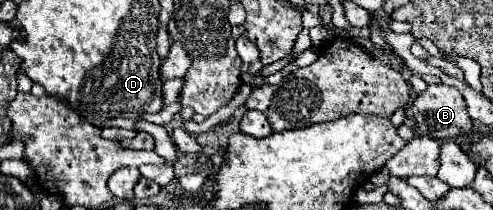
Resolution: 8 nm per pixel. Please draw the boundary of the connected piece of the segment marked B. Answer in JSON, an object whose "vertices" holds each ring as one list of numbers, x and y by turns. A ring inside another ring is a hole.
{"vertices":[[428,85,412,103,418,133,432,139,454,139,472,133,472,119,458,89,448,85]]}

